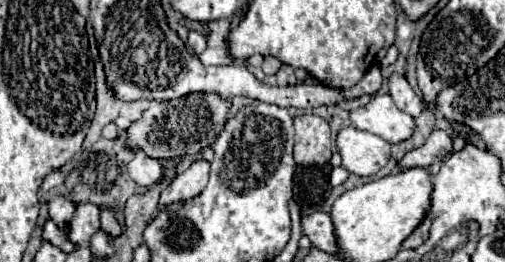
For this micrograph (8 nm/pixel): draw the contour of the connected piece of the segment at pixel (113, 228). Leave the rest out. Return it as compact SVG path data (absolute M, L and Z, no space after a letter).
M102 209L100 221L102 221L102 229L108 229L112 237L114 237L114 235L120 235L122 229L120 229L120 225L116 223L116 217L114 217L114 213L112 213L110 209Z

